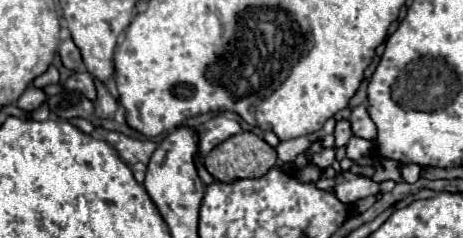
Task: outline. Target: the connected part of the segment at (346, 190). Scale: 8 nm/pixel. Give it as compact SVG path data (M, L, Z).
M345 171L345 181L341 185L335 185L335 195L339 197L339 201L343 203L355 203L367 195L377 195L381 191L391 191L395 187L395 181L385 181L377 183L371 177L361 177L355 175L351 171Z

